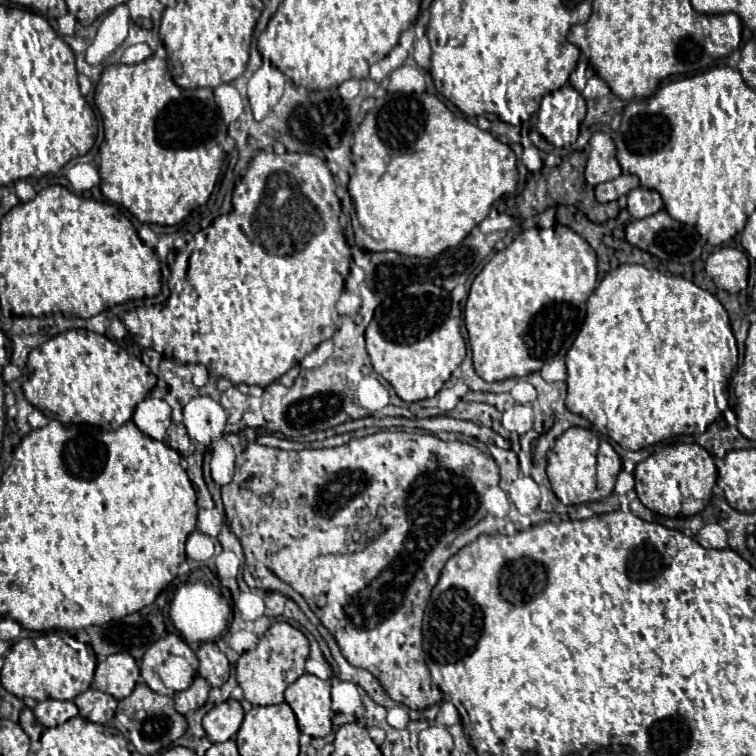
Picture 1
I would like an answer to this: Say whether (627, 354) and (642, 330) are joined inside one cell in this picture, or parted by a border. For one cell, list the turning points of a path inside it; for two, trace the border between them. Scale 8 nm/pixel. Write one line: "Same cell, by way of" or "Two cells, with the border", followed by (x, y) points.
Same cell, by way of (630, 330)

